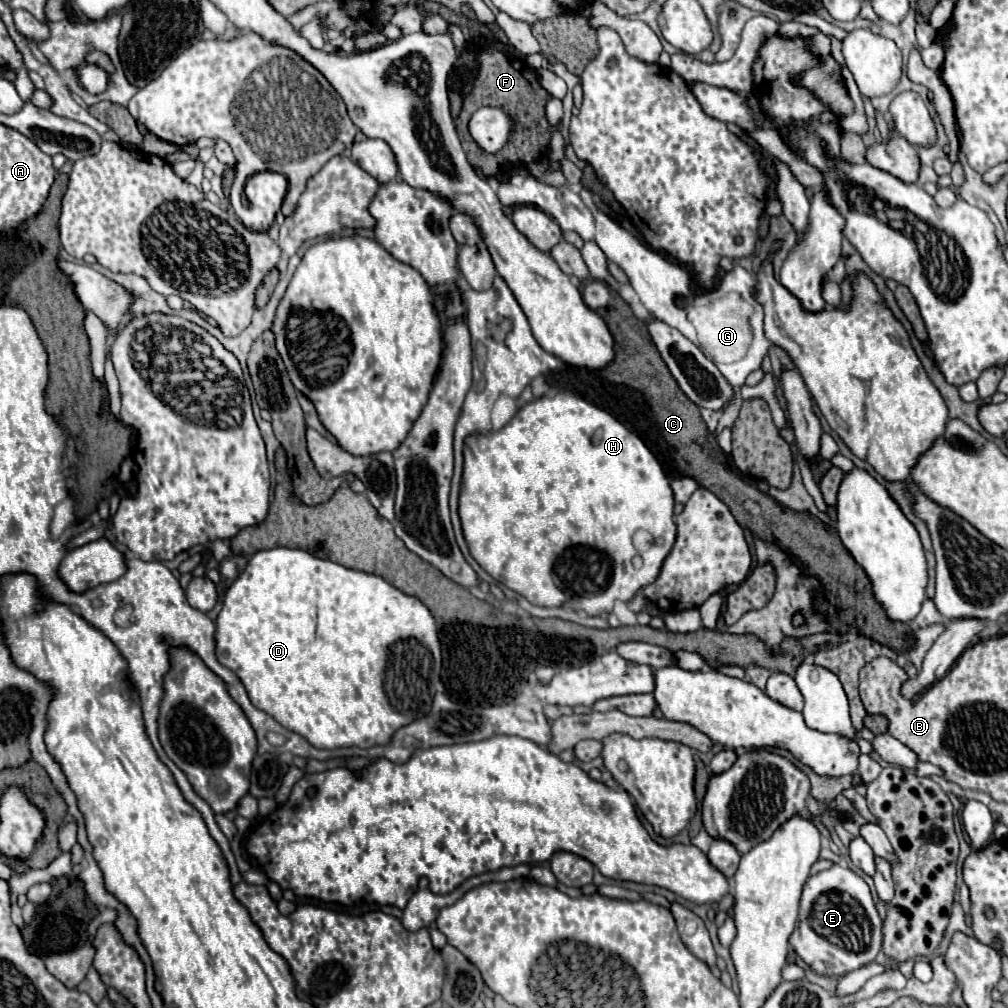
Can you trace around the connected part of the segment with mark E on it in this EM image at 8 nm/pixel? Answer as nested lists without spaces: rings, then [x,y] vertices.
[[[835,864],[833,868],[811,876],[803,886],[799,922],[789,942],[797,956],[815,972],[839,976],[873,962],[881,948],[883,920],[871,900],[869,886],[853,870]]]

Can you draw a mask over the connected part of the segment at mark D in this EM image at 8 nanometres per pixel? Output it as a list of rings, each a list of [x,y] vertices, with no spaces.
[[[271,548],[271,550],[259,550],[257,554],[253,554],[245,570],[237,576],[237,580],[225,592],[223,608],[217,614],[213,638],[215,638],[217,660],[239,676],[253,706],[271,714],[281,726],[285,726],[291,732],[301,734],[309,744],[317,748],[343,748],[343,746],[371,748],[377,744],[387,744],[395,730],[429,714],[431,700],[435,696],[435,682],[439,680],[439,672],[441,672],[441,642],[437,636],[437,624],[431,612],[421,604],[421,600],[403,594],[399,588],[391,586],[381,576],[351,570],[331,560],[315,558],[305,550]]]

